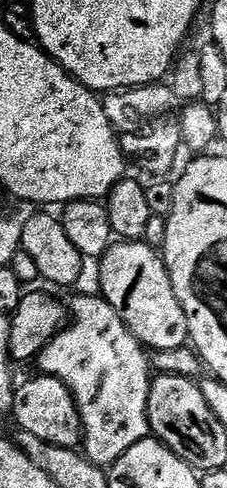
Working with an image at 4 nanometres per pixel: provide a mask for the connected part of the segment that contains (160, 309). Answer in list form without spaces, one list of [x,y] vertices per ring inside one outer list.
[[[123,241],[111,244],[110,249],[100,258],[98,269],[98,285],[100,295],[124,319],[128,331],[132,331],[134,338],[142,342],[147,350],[181,349],[187,344],[190,332],[188,319],[184,315],[184,307],[180,307],[180,299],[176,299],[176,291],[172,287],[172,279],[166,270],[163,254],[153,249],[151,245],[141,241]]]

